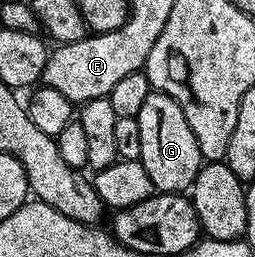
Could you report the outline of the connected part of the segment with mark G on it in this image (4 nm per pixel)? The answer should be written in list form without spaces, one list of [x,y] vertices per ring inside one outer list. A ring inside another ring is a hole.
[[[152,89],[137,118],[141,125],[139,162],[145,165],[145,173],[149,173],[149,181],[153,181],[156,192],[186,192],[194,185],[205,160],[197,145],[197,137],[193,137],[193,129],[189,129],[189,121],[185,121],[185,113],[181,113],[181,105],[177,105],[173,97]]]

